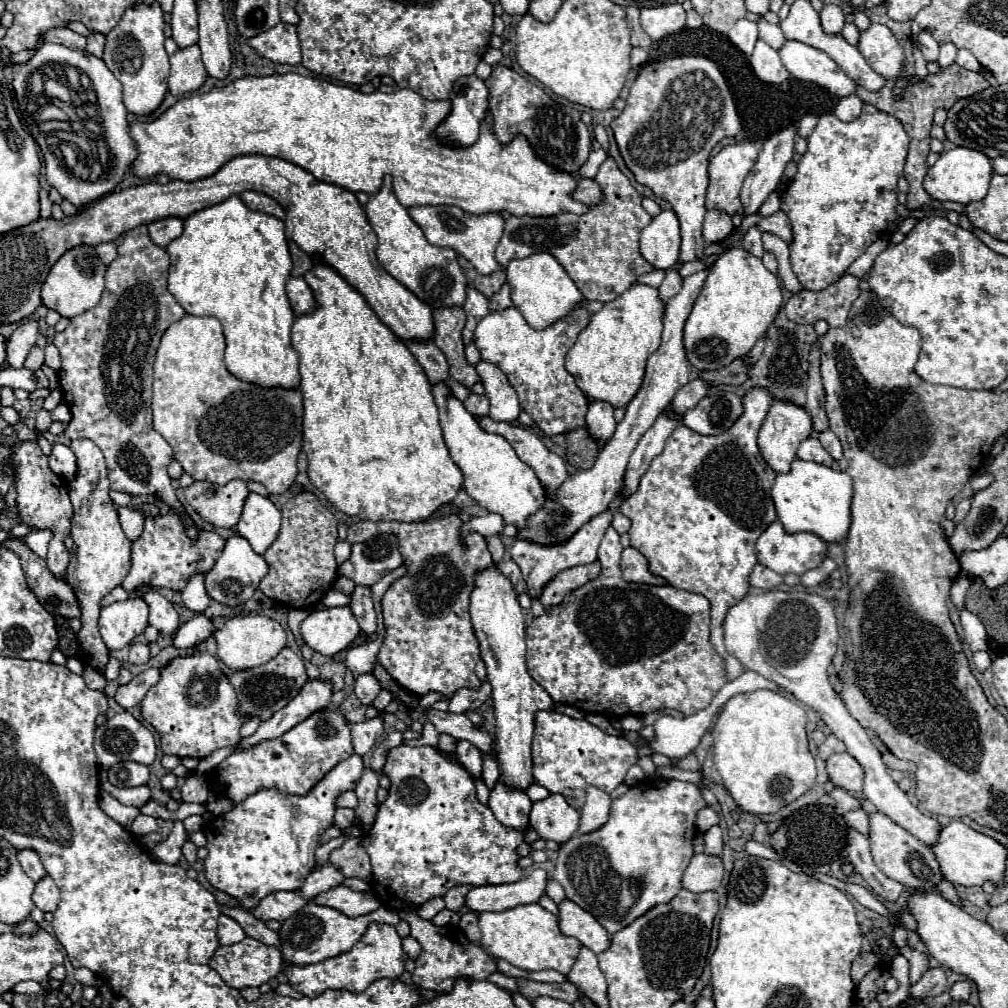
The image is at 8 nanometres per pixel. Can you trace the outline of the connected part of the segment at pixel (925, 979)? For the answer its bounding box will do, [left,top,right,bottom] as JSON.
[910,968,946,1000]

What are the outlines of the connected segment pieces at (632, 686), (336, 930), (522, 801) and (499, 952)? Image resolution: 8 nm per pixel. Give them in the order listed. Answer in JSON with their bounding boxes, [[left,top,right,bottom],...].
[[526,526,728,716],[278,902,398,966],[488,782,532,832],[480,904,580,974]]

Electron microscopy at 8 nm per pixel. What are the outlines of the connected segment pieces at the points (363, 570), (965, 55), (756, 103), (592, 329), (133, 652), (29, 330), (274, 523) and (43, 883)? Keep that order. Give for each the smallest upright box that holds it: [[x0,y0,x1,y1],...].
[[340,534,402,586],[956,50,980,72],[650,28,836,144],[566,284,664,408],[130,644,150,664],[8,320,38,368],[236,492,280,554],[32,876,60,912]]

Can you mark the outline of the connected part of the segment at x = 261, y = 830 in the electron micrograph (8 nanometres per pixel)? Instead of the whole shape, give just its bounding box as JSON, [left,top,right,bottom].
[204,754,362,908]

